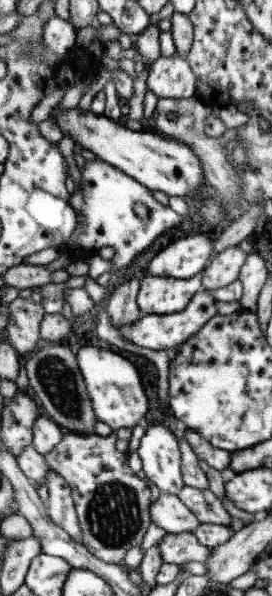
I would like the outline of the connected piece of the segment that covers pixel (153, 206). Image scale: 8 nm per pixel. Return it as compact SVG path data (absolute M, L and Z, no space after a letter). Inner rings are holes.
M84 160L80 168L78 188L67 194L68 204L76 213L76 226L59 249L69 253L75 260L84 260L100 247L112 247L112 269L119 270L129 265L134 257L149 247L161 233L169 231L181 221L181 216L169 206L157 202L151 192L116 167L99 160ZM133 203L142 203L148 209L147 220L139 220L133 214Z

